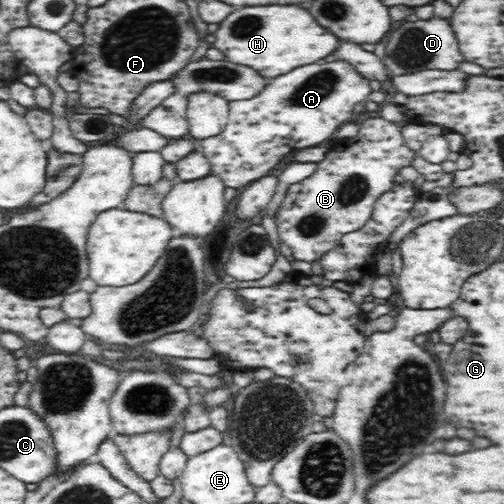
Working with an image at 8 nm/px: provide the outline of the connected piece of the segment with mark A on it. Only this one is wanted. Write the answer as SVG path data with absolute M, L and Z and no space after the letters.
M340 58L332 62L323 60L293 68L286 74L267 79L264 88L260 88L260 92L256 92L256 96L248 97L248 100L228 101L226 128L219 135L202 139L200 142L201 154L208 159L211 174L216 175L225 187L238 189L266 176L268 170L283 165L282 160L286 156L328 142L339 126L352 120L354 106L367 100L372 92L369 81L349 62Z

